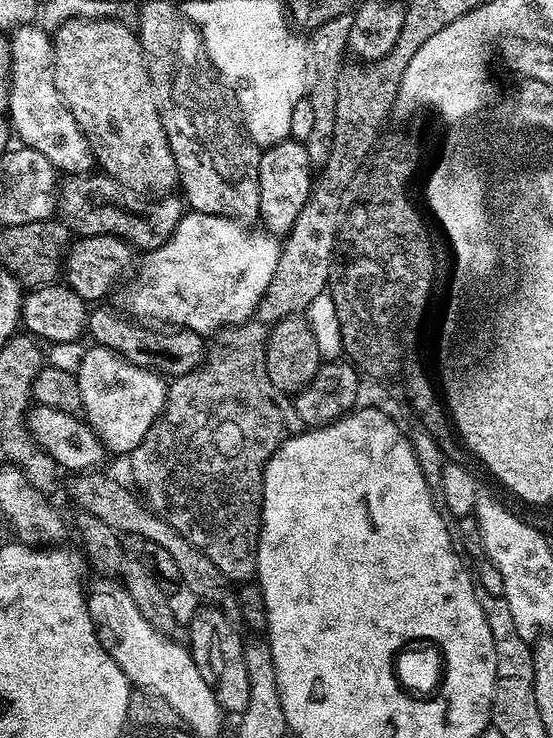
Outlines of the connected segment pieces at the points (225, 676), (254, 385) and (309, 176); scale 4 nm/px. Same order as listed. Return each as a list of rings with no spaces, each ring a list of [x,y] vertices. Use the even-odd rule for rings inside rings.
[[[207,606],[192,620],[188,628],[187,647],[194,662],[198,666],[198,674],[206,678],[206,686],[214,694],[214,698],[228,714],[239,714],[246,710],[246,702],[250,702],[250,676],[246,674],[246,658],[244,657],[245,641],[235,632],[233,621],[229,620],[218,607]]]
[[[266,286],[255,317],[244,324],[220,329],[211,337],[199,371],[177,376],[167,385],[160,416],[150,430],[146,430],[146,438],[142,438],[130,453],[132,480],[140,487],[138,492],[143,503],[210,558],[231,582],[248,582],[256,576],[256,551],[264,505],[264,467],[288,439],[299,436],[305,427],[295,403],[285,393],[272,390],[269,396],[251,396],[251,392],[262,391],[266,384],[259,375],[256,377],[252,373],[248,360],[256,360],[256,368],[264,369],[272,325],[288,315],[304,314],[310,304],[308,296],[304,296],[304,300],[292,300],[284,288],[280,288],[280,292],[272,292],[272,287]]]
[[[289,138],[277,144],[267,145],[261,151],[260,161],[258,162],[258,202],[260,203],[258,220],[260,219],[264,223],[261,224],[263,231],[267,232],[269,236],[284,238],[296,223],[298,214],[302,211],[302,206],[306,204],[307,198],[311,194],[314,181],[314,176],[311,172],[312,169],[307,147],[296,139]]]

